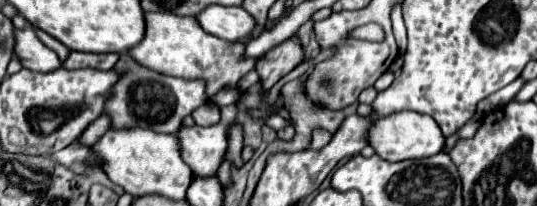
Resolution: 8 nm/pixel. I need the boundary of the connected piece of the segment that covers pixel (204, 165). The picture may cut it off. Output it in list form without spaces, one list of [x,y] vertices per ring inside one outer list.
[[[233,103],[222,107],[221,120],[215,126],[179,126],[175,132],[179,140],[179,150],[183,162],[199,176],[213,176],[223,160],[223,152],[227,150],[225,130],[233,123],[239,110]]]

